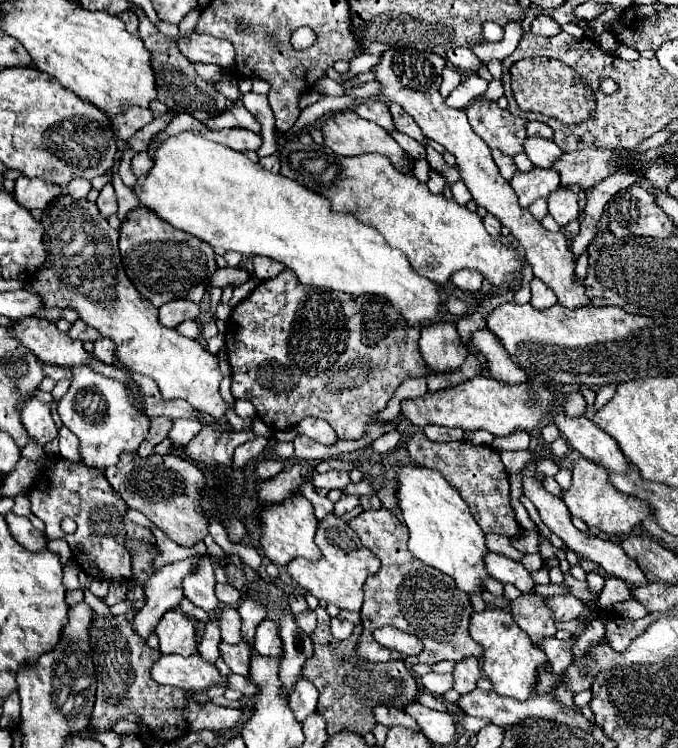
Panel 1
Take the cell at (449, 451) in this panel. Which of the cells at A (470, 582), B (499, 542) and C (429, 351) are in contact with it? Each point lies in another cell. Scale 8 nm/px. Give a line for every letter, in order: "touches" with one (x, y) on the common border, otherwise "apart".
A: touches (453, 488)
B: touches (498, 533)
C: apart

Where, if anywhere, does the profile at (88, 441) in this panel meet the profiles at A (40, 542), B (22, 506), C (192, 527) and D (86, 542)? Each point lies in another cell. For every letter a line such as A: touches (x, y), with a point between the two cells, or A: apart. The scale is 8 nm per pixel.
A: apart
B: apart
C: touches (118, 458)
D: touches (91, 465)

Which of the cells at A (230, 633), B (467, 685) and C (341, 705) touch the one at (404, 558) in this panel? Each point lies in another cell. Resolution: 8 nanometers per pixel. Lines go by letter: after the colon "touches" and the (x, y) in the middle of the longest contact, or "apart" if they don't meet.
A: apart
B: touches (467, 657)
C: touches (373, 661)

